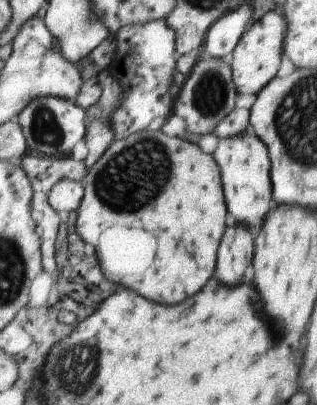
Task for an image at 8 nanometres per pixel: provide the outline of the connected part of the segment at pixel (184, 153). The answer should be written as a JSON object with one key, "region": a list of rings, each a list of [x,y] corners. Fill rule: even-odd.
{"region":[[[145,130],[134,134],[134,136],[126,137],[126,140],[115,140],[106,151],[106,154],[89,169],[89,173],[84,178],[84,184],[85,196],[79,208],[77,233],[84,243],[93,245],[105,275],[109,279],[118,284],[122,282],[124,286],[136,290],[138,294],[142,294],[142,296],[146,296],[146,298],[150,298],[154,302],[160,302],[160,304],[184,302],[186,298],[194,296],[196,292],[200,292],[208,284],[208,280],[216,272],[218,250],[214,250],[214,248],[220,248],[220,242],[222,242],[224,232],[226,232],[226,214],[228,214],[228,203],[221,166],[213,154],[202,152],[200,146],[192,144],[192,142],[186,142],[182,138],[170,138],[170,136],[158,130]]]}

